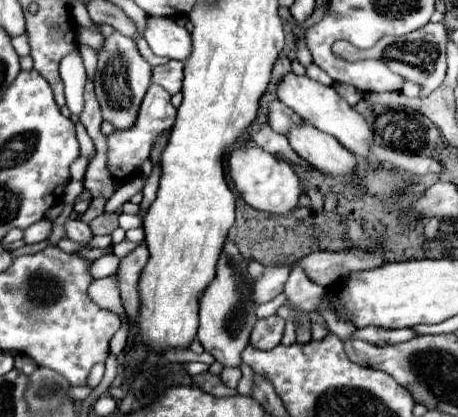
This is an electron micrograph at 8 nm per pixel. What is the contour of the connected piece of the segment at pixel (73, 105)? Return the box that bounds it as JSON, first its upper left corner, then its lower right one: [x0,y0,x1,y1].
[59,47,87,116]

